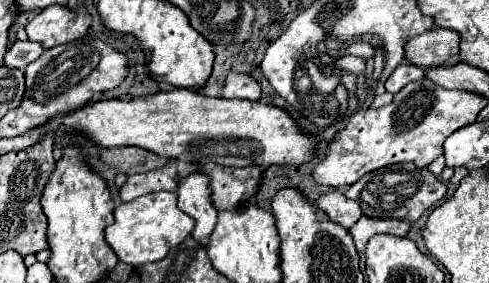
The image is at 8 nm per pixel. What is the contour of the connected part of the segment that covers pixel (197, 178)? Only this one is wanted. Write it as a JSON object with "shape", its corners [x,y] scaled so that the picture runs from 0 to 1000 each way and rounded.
{"shape":[[[393,611],[364,654],[364,731],[401,781],[401,802],[393,809],[393,845],[421,873],[442,802],[446,746],[429,710],[425,625],[417,611]]]}

